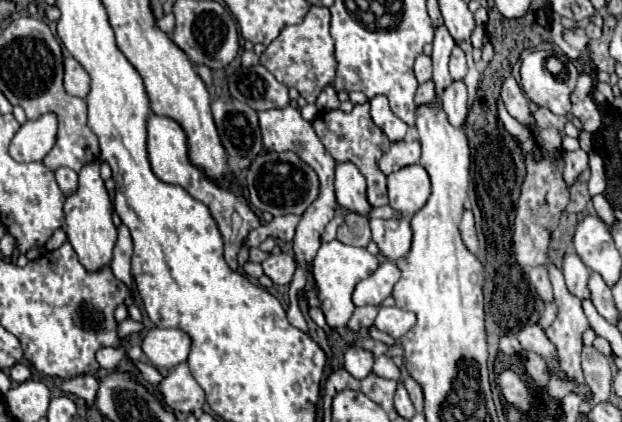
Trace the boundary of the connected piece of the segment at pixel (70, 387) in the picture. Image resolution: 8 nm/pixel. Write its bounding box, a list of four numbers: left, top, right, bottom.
[60,374,98,404]

